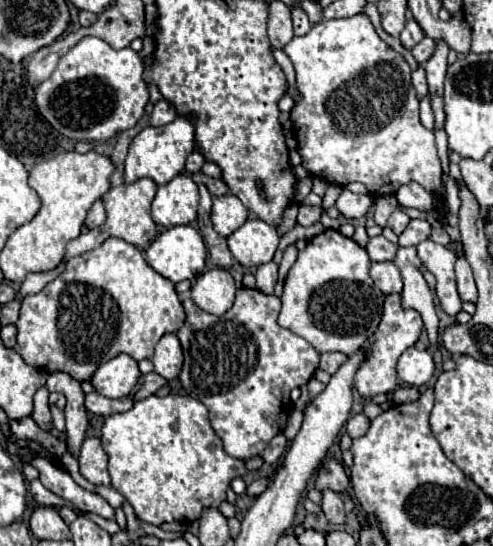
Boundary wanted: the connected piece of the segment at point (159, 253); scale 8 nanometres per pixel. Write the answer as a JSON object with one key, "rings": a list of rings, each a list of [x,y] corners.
{"rings":[[[178,225],[166,229],[150,243],[150,247],[146,249],[146,259],[154,271],[170,279],[172,283],[180,283],[184,279],[194,281],[206,267],[206,245],[198,229],[194,229],[192,225]]]}

